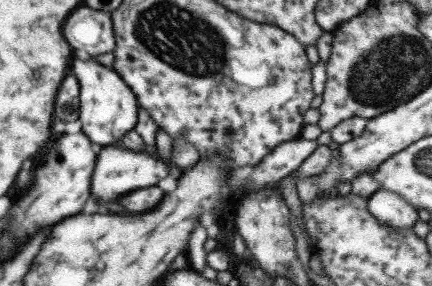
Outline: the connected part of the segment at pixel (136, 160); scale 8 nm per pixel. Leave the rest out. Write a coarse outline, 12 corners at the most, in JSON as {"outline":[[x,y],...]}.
{"outline":[[105,147],[91,199],[111,203],[157,185],[169,169],[155,155]]}

